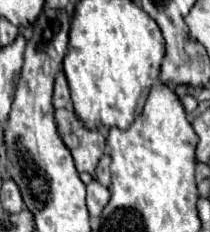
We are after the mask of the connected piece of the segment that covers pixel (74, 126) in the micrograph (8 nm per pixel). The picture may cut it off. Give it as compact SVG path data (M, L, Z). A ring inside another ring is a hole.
M56 109L56 123L62 141L74 157L76 169L80 173L88 171L90 175L94 175L94 169L104 155L104 135L98 129L86 129L84 123L70 109Z

